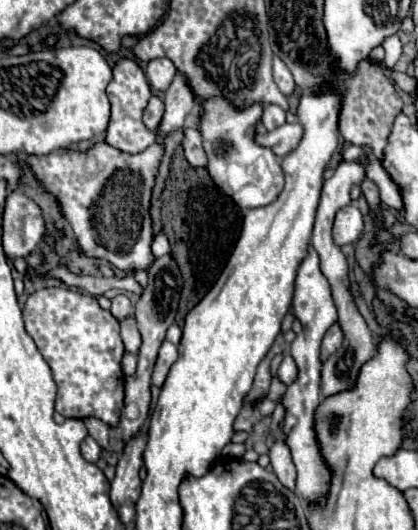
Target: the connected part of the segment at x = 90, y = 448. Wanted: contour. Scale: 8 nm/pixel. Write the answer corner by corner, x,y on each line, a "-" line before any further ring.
87,436
83,442
81,442
81,454
87,462
97,462
99,456
101,456
101,446
91,438

